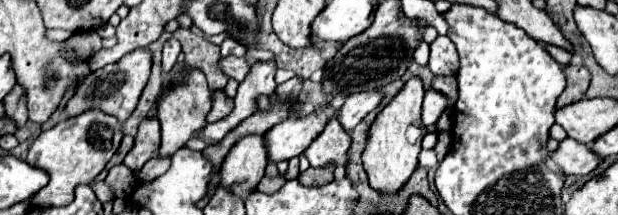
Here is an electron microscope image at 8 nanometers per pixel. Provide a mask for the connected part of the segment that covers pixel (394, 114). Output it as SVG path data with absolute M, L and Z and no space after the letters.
M413 76L397 92L397 96L377 114L375 122L367 132L367 146L363 150L363 168L369 176L369 184L381 192L395 192L417 168L417 158L421 152L421 140L425 136L425 126L421 122L421 102L423 102L423 82Z

